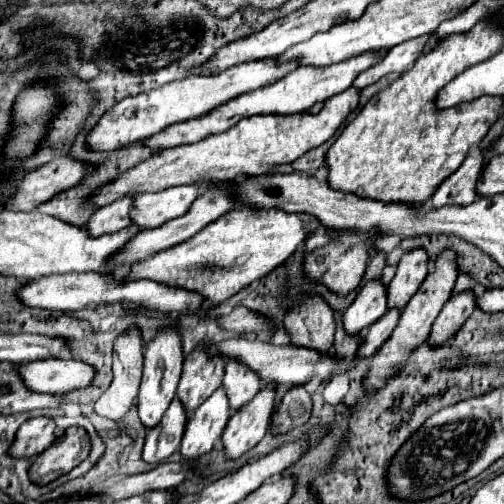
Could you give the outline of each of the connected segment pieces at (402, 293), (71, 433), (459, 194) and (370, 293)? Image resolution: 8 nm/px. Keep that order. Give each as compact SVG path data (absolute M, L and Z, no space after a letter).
M413 248L403 254L397 264L397 274L389 282L389 308L405 308L427 276L429 258L423 248Z
M71 426L45 452L41 452L33 460L29 476L35 484L47 484L57 476L71 472L75 466L87 460L89 452L91 440L87 430L81 426Z
M477 152L465 158L457 172L453 172L447 180L441 182L437 192L433 194L433 206L445 204L469 204L477 198L477 178L485 164L485 152Z
M381 278L369 280L347 308L343 326L349 334L357 334L363 328L377 322L387 312L387 284Z

